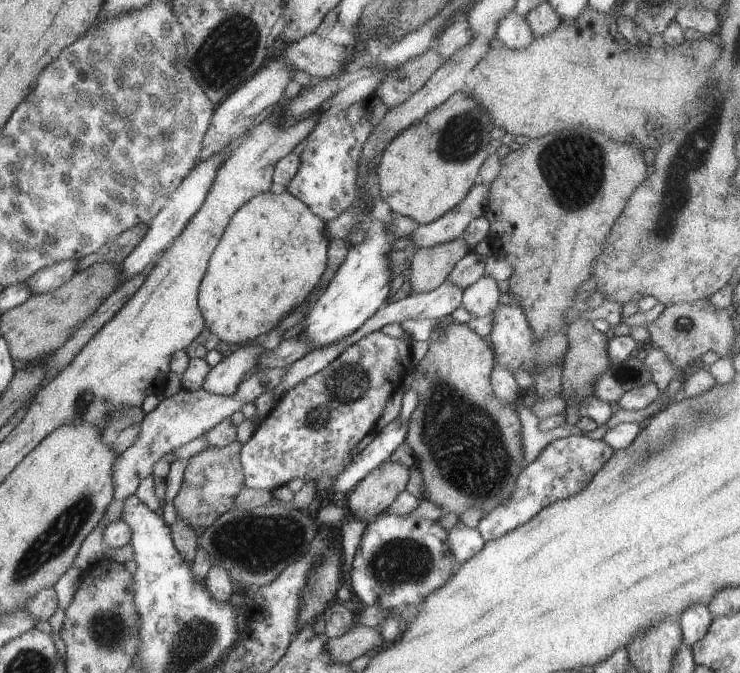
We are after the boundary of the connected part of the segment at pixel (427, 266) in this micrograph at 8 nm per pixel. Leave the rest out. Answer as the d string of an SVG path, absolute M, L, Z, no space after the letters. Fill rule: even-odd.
M458 237L440 244L416 250L408 266L412 272L406 278L412 293L427 293L447 280L448 273L472 248Z

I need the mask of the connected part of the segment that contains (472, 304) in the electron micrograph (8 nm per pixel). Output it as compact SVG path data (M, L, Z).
M482 276L477 283L471 284L463 290L462 307L476 318L493 314L499 305L501 296L497 282L490 277Z

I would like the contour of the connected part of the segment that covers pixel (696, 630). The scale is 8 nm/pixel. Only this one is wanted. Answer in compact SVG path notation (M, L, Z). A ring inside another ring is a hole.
M693 603L679 616L678 621L682 629L683 643L692 648L705 637L712 624L713 614L706 605Z

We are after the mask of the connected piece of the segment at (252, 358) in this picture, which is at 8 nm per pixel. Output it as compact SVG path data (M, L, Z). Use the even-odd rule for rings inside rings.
M263 338L258 341L254 346L240 347L211 367L203 382L203 389L215 395L233 395L242 382L242 376L248 370L254 370L259 355L266 350L262 345Z

